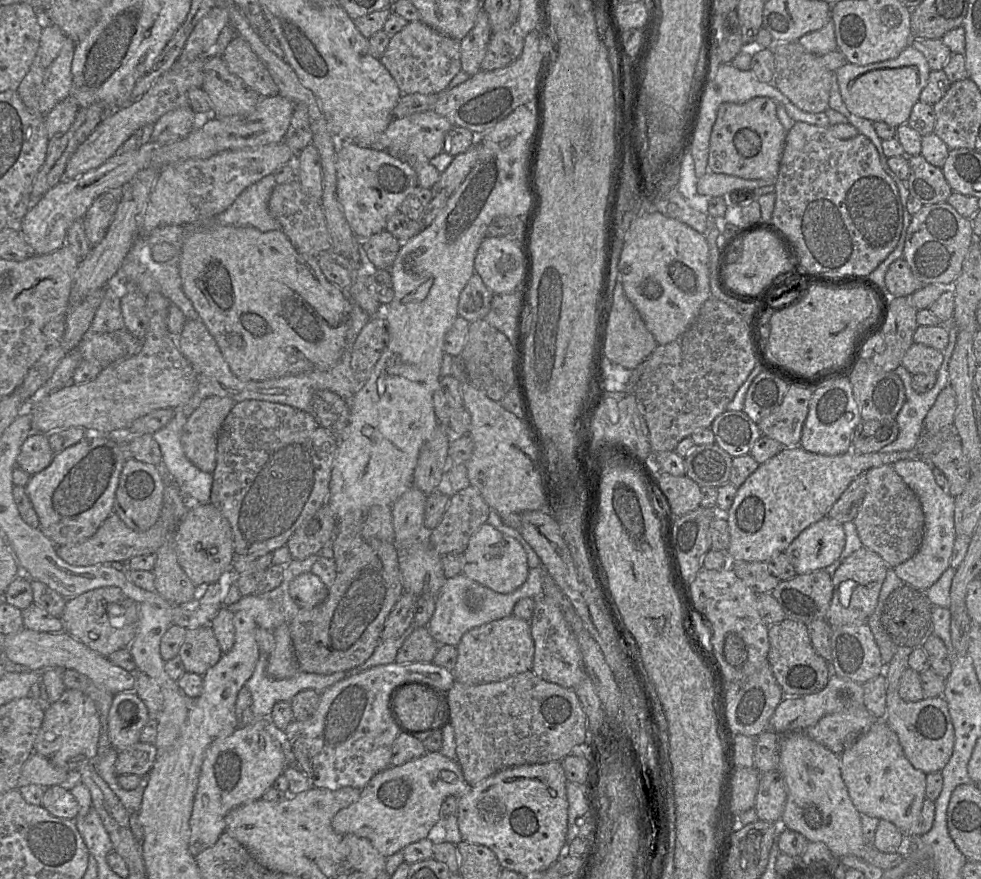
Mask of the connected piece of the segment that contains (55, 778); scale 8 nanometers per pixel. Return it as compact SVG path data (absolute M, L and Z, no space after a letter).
M33 752L22 766L18 786L37 784L43 788L60 785L68 772L52 764L46 757Z

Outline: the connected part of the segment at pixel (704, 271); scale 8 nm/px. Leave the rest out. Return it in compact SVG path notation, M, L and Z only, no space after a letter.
M647 203L647 206L644 207L644 211L632 221L629 229L627 230L627 232L625 234L624 244L623 244L623 247L622 247L622 251L620 253L620 259L619 259L619 264L618 264L619 280L622 281L623 288L624 288L624 291L626 293L626 296L628 297L630 302L634 305L636 310L639 312L639 314L640 314L641 318L643 319L647 329L652 333L652 335L654 336L656 342L658 344L667 344L667 343L670 343L673 340L675 340L680 334L682 334L684 331L686 331L686 329L690 326L690 324L694 321L694 319L698 315L699 310L700 310L701 306L703 305L703 303L711 296L710 280L709 280L709 249L708 249L708 243L707 243L705 234L700 234L699 232L694 230L693 228L691 228L687 224L682 223L682 222L680 222L676 219L668 218L668 217L662 215L658 211L645 210L646 208L648 208L650 206L650 204L651 203Z

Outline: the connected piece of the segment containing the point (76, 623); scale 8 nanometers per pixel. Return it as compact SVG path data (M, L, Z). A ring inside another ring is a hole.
M101 587L87 591L73 599L66 599L60 616L63 630L86 645L91 650L108 657L111 653L128 648L134 640L139 626L139 612L136 602L117 587ZM116 603L126 609L125 624L114 628L109 623L108 604Z

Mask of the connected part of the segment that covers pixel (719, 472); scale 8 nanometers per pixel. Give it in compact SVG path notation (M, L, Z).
M716 443L694 445L684 458L685 475L700 487L720 487L730 482L732 459Z

